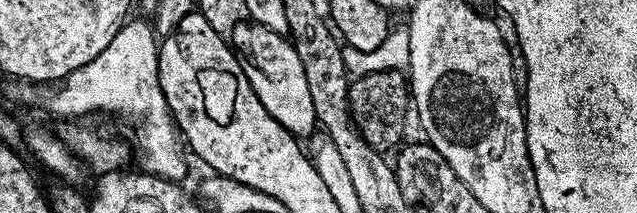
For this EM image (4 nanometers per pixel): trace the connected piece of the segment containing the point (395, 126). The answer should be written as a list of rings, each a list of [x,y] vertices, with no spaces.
[[[386,69],[356,76],[349,85],[349,111],[367,145],[382,153],[392,152],[406,138],[405,114],[411,111],[411,88],[406,72]]]

